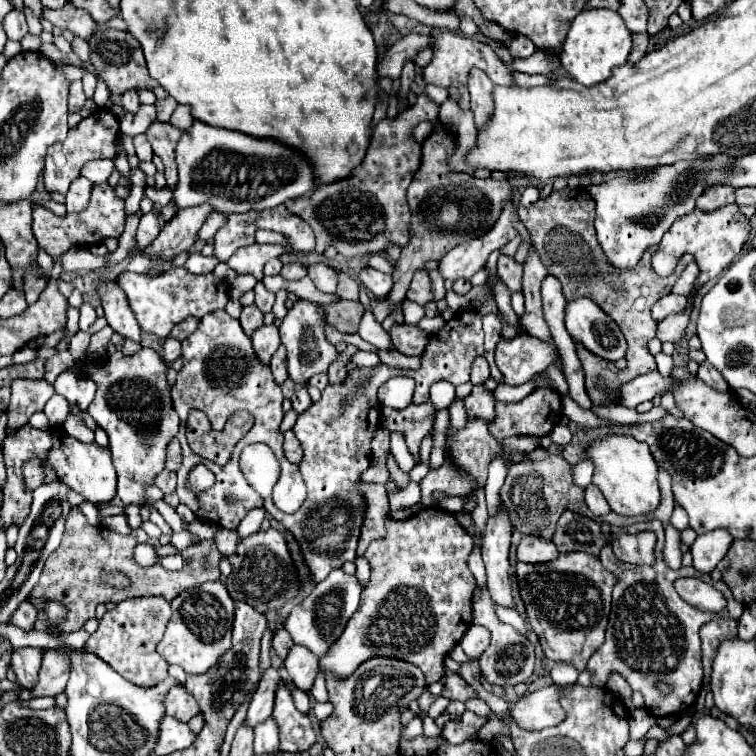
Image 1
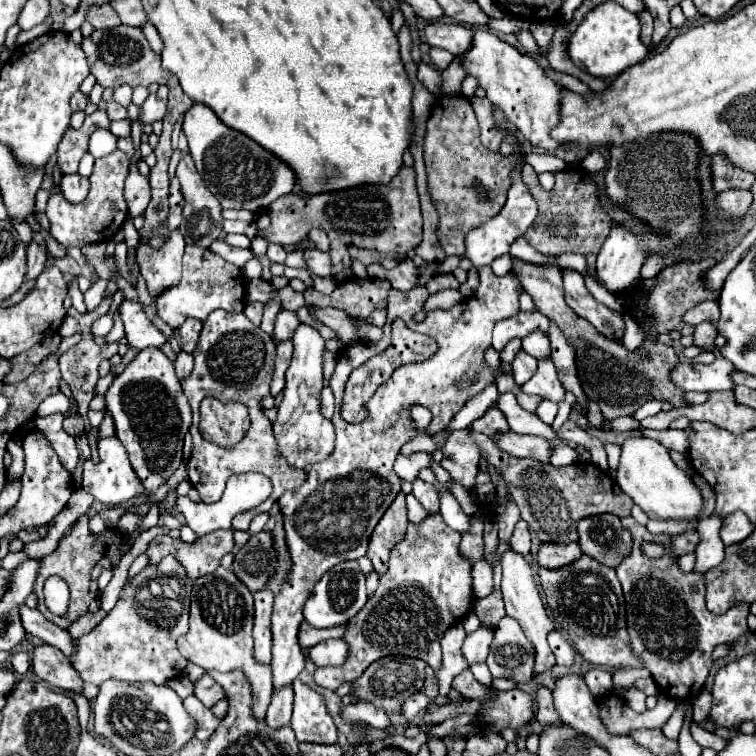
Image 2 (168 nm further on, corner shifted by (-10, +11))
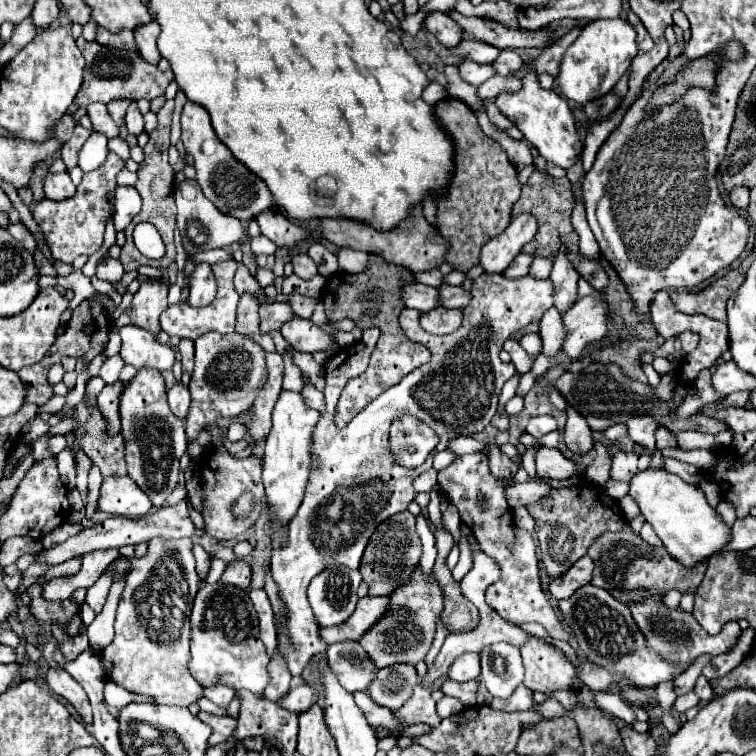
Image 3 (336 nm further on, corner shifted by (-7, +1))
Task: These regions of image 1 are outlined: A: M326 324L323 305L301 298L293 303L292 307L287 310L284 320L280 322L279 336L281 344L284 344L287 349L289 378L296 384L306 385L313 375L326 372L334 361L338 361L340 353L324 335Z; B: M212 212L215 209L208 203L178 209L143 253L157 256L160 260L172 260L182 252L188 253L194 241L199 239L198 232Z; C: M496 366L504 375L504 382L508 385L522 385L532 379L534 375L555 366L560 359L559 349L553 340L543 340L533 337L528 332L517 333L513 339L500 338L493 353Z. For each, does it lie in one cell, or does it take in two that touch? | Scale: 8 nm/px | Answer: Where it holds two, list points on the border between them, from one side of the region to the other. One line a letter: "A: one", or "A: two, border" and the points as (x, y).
A: one
B: one
C: one

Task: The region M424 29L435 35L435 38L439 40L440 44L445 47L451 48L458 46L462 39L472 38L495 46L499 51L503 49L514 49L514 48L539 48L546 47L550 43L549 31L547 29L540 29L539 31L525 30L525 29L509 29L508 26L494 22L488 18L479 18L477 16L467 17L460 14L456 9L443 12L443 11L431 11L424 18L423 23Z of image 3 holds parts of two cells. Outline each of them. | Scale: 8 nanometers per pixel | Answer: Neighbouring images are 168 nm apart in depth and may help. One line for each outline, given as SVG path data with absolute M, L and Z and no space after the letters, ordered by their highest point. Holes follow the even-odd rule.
M456 9L447 11L446 14L463 29L465 37L495 46L499 51L514 48L524 49L525 47L546 47L550 43L547 29L540 29L539 31L520 28L509 29L508 26L491 19L488 20L488 18L477 16L468 18Z
M443 11L429 12L424 18L423 27L434 34L440 44L448 48L458 46L462 39L466 38L463 29Z

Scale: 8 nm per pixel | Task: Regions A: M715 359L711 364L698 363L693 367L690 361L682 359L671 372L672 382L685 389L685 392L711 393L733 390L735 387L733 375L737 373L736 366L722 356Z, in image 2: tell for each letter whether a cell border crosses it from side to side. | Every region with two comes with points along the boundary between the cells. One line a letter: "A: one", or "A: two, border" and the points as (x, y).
A: one

